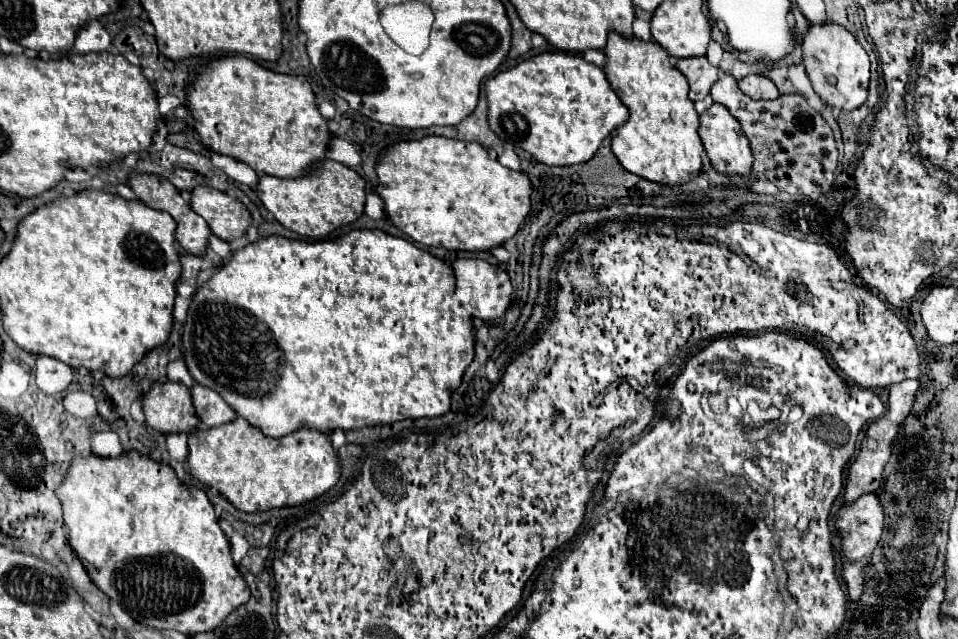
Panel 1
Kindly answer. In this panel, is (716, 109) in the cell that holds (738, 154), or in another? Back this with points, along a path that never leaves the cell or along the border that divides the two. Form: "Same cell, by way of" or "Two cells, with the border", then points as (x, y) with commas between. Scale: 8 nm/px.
Same cell, by way of (723, 119)

